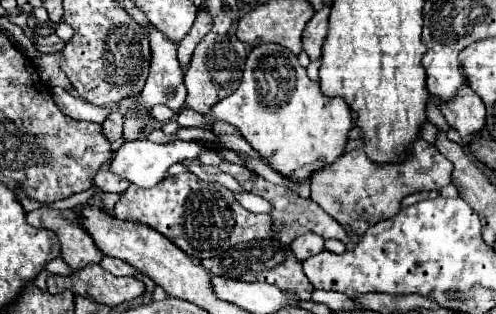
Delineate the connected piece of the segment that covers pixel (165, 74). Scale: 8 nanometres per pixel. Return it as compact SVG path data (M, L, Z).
M157 29L151 31L149 37L151 43L151 67L149 67L149 79L143 87L143 93L131 111L149 111L153 105L161 103L171 107L175 113L185 103L185 85L183 85L183 73L177 61L177 47L169 39L165 39Z

